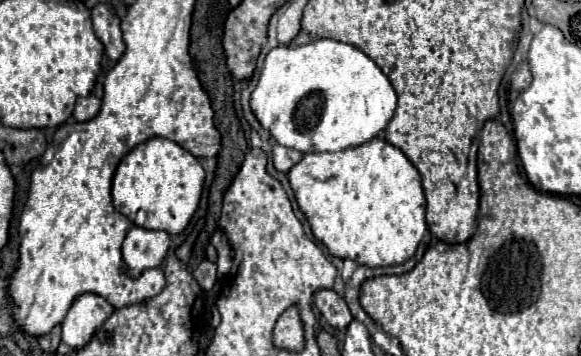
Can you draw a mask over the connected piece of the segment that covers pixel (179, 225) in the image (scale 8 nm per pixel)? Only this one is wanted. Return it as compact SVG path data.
M152 138L128 152L116 168L112 182L114 208L136 226L162 230L170 236L182 234L198 208L204 186L204 168L198 160L166 138Z

